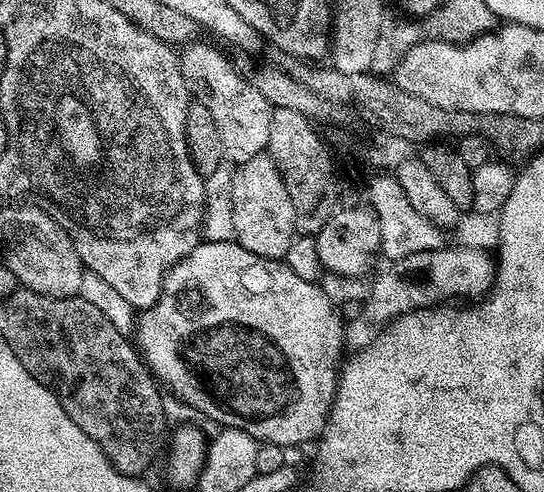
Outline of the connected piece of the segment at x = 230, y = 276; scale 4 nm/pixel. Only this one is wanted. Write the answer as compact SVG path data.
M206 240L200 241L199 245L193 248L191 254L187 254L181 261L176 264L174 270L169 271L169 273L163 277L163 289L165 291L166 297L162 299L161 304L156 305L154 309L149 309L142 311L141 317L137 322L137 334L139 330L139 342L137 338L137 349L146 363L148 369L155 376L156 379L164 387L168 386L170 393L179 399L181 403L190 407L195 414L204 414L207 418L212 418L213 421L219 422L220 427L231 427L233 429L243 429L249 434L249 436L256 439L260 443L269 443L279 445L284 448L290 448L290 446L299 446L302 442L311 442L314 443L316 439L322 435L324 428L327 427L327 418L331 415L331 407L335 404L335 389L339 387L339 376L341 373L341 363L345 358L345 341L344 341L344 325L345 321L340 314L340 311L337 309L336 303L331 303L331 298L322 290L322 285L310 282L309 280L301 280L301 276L297 276L297 272L290 270L287 265L282 261L276 260L274 258L262 258L257 256L253 252L249 252L245 248L241 248L239 243L236 241L233 242L208 242Z

